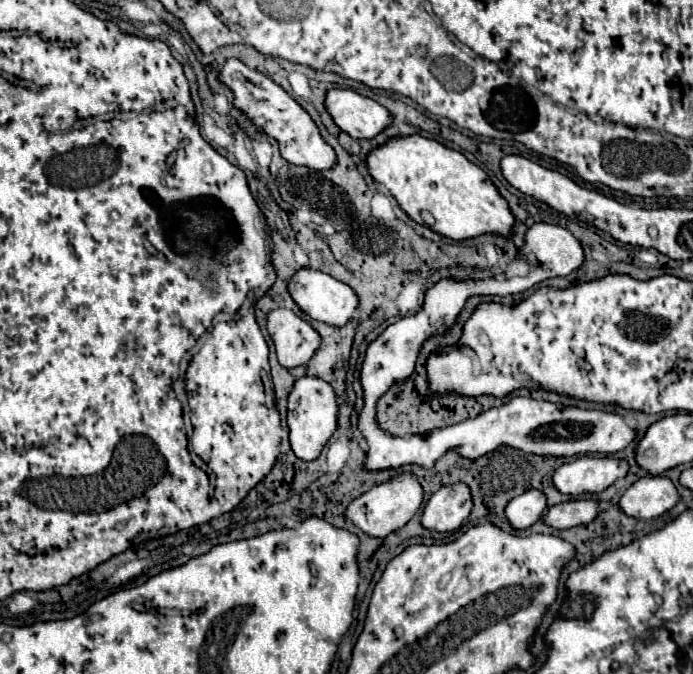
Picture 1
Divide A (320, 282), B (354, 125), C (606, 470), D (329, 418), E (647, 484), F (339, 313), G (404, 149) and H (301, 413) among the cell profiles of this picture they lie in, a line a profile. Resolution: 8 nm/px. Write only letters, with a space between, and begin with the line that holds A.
A F
B
C
D H
E
G

